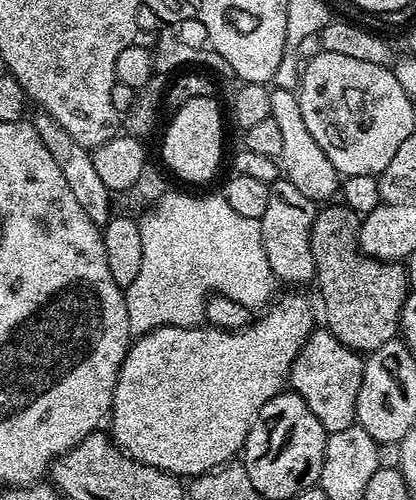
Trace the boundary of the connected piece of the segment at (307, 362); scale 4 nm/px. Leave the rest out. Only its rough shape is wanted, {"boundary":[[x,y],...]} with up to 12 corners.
{"boundary":[[325,327],[303,343],[287,385],[326,434],[356,422],[362,354]]}

